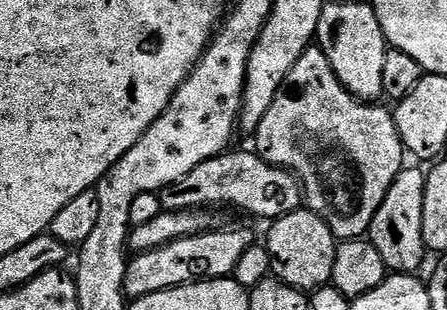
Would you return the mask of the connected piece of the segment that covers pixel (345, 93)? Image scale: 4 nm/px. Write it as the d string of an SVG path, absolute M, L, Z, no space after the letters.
M314 45L306 49L303 57L299 57L299 61L295 61L295 69L291 69L291 73L287 73L287 81L283 81L283 85L275 93L275 101L271 101L271 109L267 109L263 121L259 121L255 132L255 138L257 138L256 154L267 160L271 165L283 167L285 170L293 172L301 180L304 206L308 210L314 211L333 230L334 236L341 241L360 239L368 232L379 205L383 205L383 197L387 197L387 189L391 189L395 177L403 170L403 164L406 162L404 159L407 159L405 146L401 144L401 138L399 137L399 129L393 120L393 111L390 108L377 106L381 105L354 97L339 81L339 77L335 77L335 73L331 69L327 57L321 52L321 48Z

